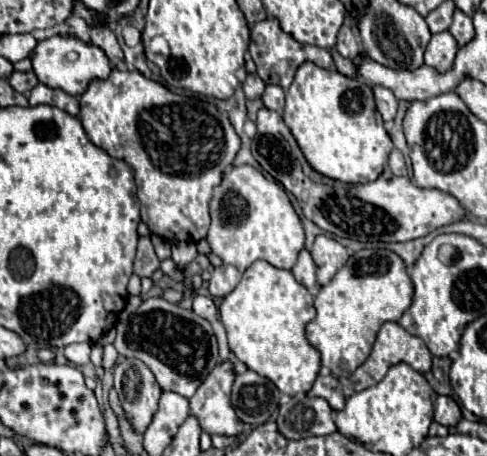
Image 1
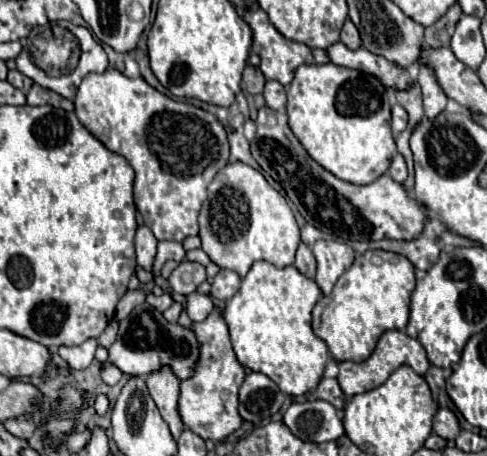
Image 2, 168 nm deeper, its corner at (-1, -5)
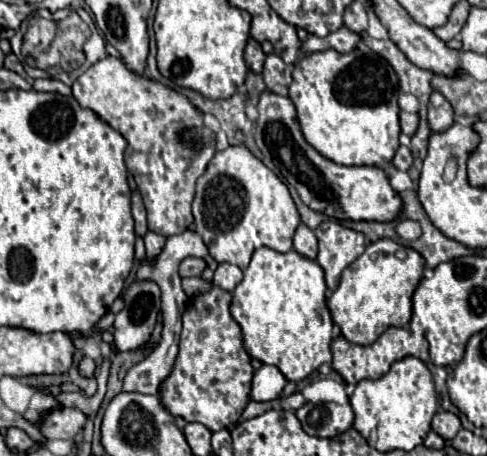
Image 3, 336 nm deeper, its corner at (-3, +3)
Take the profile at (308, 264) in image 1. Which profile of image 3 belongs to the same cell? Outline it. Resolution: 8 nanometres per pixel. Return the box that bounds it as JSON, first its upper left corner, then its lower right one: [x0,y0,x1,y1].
[293,224,317,260]

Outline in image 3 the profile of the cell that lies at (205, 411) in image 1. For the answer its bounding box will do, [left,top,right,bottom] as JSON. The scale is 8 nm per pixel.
[161,288,251,432]

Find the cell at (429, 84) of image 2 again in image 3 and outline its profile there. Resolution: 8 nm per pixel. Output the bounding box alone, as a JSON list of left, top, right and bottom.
[429,92,453,132]

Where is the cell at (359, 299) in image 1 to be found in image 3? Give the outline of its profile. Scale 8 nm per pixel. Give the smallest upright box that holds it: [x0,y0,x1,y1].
[327,238,425,346]

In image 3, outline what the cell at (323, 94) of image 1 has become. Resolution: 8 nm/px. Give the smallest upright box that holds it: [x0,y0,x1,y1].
[289,50,399,166]

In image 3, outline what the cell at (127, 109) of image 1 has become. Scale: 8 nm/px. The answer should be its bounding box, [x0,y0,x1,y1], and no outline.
[71,56,217,236]

